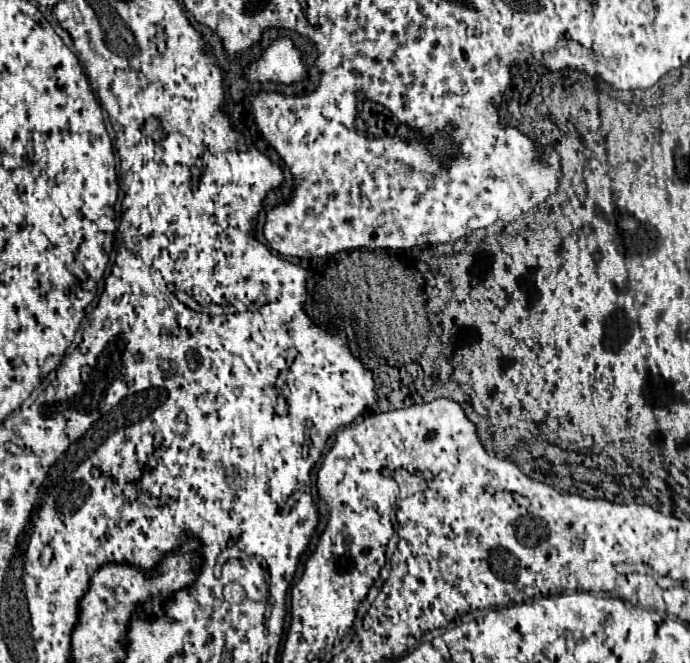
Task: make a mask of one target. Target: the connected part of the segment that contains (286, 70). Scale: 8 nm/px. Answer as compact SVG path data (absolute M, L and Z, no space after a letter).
M279 38L267 48L267 54L247 68L247 74L255 82L291 84L305 78L305 66L301 52L293 46L293 42Z

